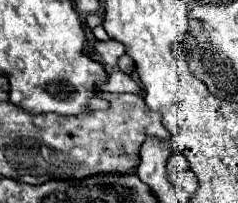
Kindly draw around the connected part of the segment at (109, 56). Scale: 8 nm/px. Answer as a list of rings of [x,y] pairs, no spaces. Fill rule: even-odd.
[[[106,41],[106,43],[96,43],[96,55],[94,59],[98,59],[104,65],[116,65],[120,55],[126,53],[126,47],[118,41]]]

